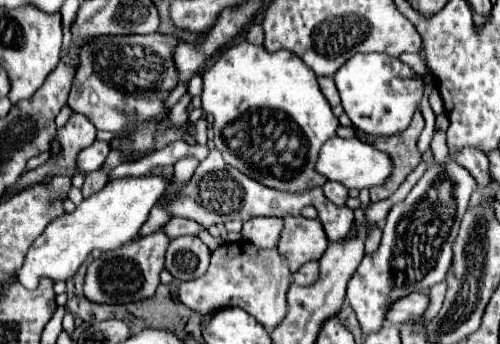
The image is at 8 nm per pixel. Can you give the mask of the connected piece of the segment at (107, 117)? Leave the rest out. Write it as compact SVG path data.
M131 34L131 36L107 36L107 38L93 38L85 42L79 50L79 70L73 78L71 94L67 106L73 112L85 114L97 130L111 130L119 132L129 124L141 124L147 118L157 116L159 120L139 128L131 134L131 142L127 140L113 140L113 148L121 150L159 150L171 140L179 140L187 126L179 130L167 130L161 136L155 136L157 124L163 120L163 100L165 96L177 86L177 70L173 62L173 48L177 46L175 36L163 34Z

